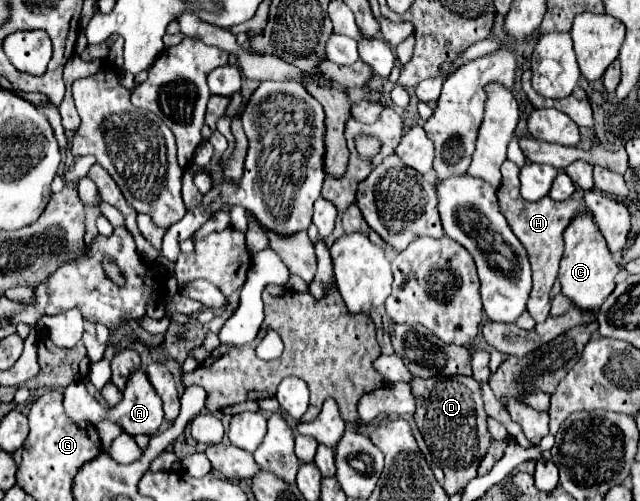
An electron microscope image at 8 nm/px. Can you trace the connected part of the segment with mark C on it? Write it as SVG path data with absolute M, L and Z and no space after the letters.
M582 214L576 216L570 226L564 232L564 256L560 260L560 272L558 272L558 280L562 284L562 294L582 312L594 314L602 302L606 300L606 296L614 290L614 278L618 274L618 264L614 260L614 256L608 252L606 248L606 240L602 238L602 234L598 232L598 226L594 224L590 214Z

